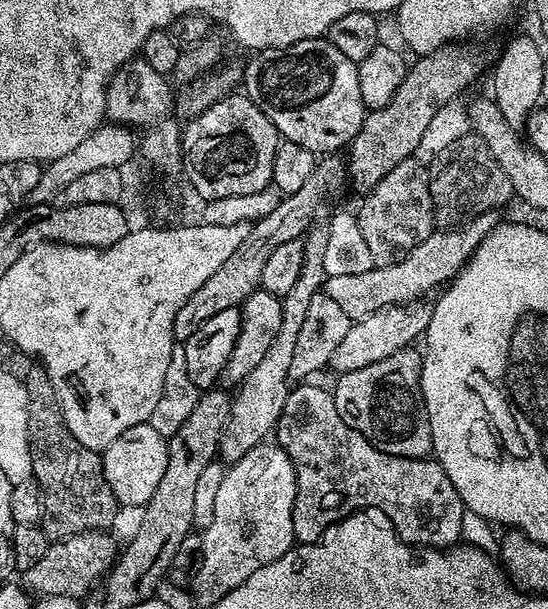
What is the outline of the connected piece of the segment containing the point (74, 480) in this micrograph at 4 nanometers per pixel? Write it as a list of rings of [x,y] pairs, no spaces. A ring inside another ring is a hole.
[[[42,366],[25,375],[25,394],[29,397],[29,445],[31,446],[31,473],[43,490],[41,526],[52,540],[80,535],[82,531],[101,531],[110,528],[115,514],[121,511],[113,497],[113,489],[103,476],[100,452],[89,449],[69,433],[65,417],[59,408],[57,393]]]

